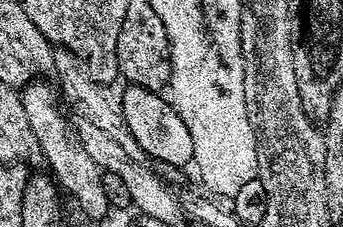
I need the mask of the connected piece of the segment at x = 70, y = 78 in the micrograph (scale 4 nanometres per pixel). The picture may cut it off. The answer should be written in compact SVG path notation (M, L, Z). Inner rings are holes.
M57 47L53 49L53 53L54 65L52 70L54 74L57 73L59 79L57 87L62 100L68 103L66 103L66 106L69 109L71 107L77 113L76 116L79 119L90 121L93 125L97 126L97 129L104 130L117 145L125 149L125 153L128 154L133 161L136 161L137 165L151 167L153 163L152 158L139 146L139 142L135 140L131 129L129 129L129 125L127 125L127 121L125 121L122 113L121 93L118 91L118 88L112 84L97 82L88 74L80 59L76 57L73 52Z

